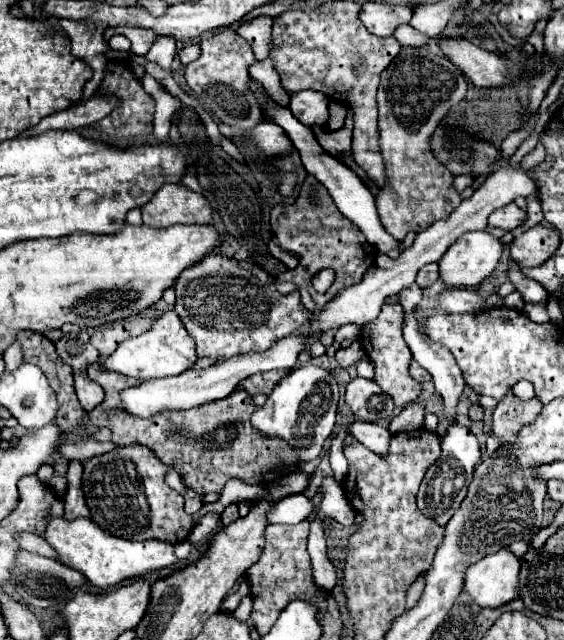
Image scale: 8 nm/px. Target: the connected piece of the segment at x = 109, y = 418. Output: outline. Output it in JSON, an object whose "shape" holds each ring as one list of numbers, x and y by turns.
{"shape":[[101,362,89,364,85,372,105,390,105,400,89,412,91,424,97,428,109,428,113,434,111,440,117,446,143,444,151,448,167,466,175,466,183,484,199,495,221,492,225,482,231,478,253,482,253,466,255,484,271,482,277,474,289,474,299,468,299,460,285,440,265,436,251,426,249,418,257,406,243,390,235,390,223,400,207,402,193,410,161,412,151,418,137,418,125,412,125,408,117,402,117,372,101,368]]}

